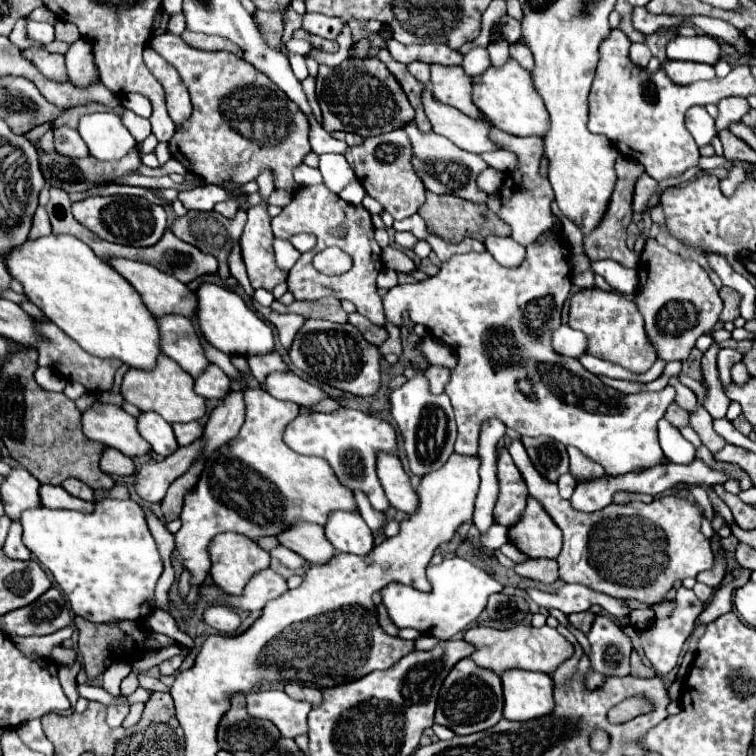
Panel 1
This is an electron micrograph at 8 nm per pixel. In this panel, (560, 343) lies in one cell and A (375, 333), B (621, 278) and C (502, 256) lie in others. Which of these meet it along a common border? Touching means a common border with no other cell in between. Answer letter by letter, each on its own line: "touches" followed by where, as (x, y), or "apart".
A: apart
B: apart
C: apart

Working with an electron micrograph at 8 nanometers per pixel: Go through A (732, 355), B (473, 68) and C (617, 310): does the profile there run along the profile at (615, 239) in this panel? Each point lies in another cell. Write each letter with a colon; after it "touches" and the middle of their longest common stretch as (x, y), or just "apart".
A: apart
B: apart
C: apart

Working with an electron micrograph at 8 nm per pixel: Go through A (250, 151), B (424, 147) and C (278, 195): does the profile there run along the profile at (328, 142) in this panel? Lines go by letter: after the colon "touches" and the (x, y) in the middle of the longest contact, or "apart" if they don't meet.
A: touches (309, 134)
B: apart
C: apart

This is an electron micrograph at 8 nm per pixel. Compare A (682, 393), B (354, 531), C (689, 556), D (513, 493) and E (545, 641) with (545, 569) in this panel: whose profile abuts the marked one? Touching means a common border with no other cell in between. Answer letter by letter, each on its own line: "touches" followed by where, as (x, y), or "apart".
A: apart
B: apart
C: touches (558, 568)
D: apart
E: apart

